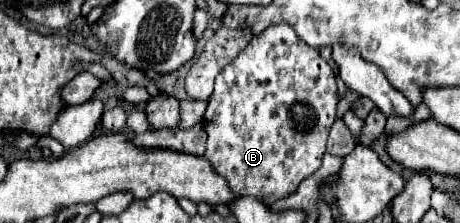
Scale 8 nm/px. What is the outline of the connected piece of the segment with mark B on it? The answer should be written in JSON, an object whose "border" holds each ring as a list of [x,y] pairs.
{"border":[[[277,24],[277,26],[271,26],[267,28],[265,32],[261,32],[259,36],[255,36],[247,48],[237,56],[235,62],[231,62],[215,80],[215,90],[209,98],[209,106],[207,106],[207,112],[205,112],[205,118],[203,118],[203,128],[207,130],[207,150],[205,150],[205,158],[209,160],[211,168],[215,174],[223,176],[227,186],[231,188],[231,192],[235,196],[255,196],[257,200],[263,200],[263,204],[271,204],[271,202],[277,202],[279,198],[285,198],[289,196],[291,192],[297,190],[297,186],[301,184],[303,178],[311,176],[319,166],[321,166],[321,158],[325,154],[325,140],[327,140],[327,134],[329,134],[329,128],[333,126],[335,122],[335,110],[337,110],[337,82],[335,82],[335,70],[319,56],[319,52],[307,44],[303,44],[303,40],[299,40],[299,36],[295,34],[295,30],[287,24]]]}

